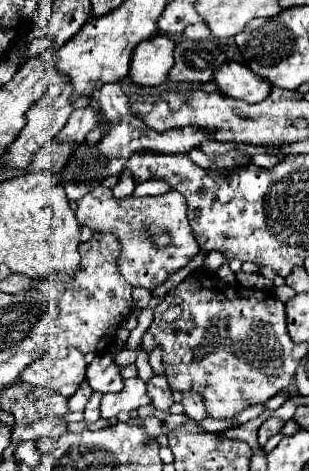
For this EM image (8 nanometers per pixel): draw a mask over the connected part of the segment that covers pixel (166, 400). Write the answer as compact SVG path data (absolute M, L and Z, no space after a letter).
M154 376L152 380L148 380L148 396L152 400L150 404L160 412L168 412L170 406L174 404L172 390L170 390L164 376Z

